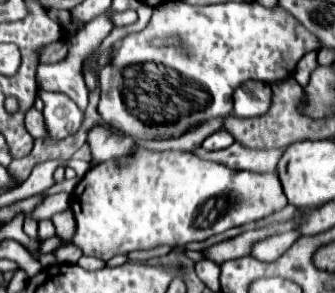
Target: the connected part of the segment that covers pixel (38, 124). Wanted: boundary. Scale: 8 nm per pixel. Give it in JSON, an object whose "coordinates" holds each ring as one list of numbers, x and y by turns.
{"coordinates":[[30,108,26,112,26,130,32,134,32,138,50,138,48,130,46,130,46,122,44,122,44,116,42,112]]}

